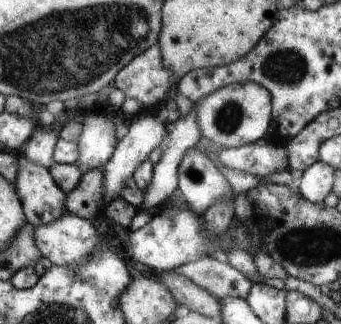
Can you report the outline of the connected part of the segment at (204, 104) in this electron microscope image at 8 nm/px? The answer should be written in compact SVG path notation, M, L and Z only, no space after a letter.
M243 82L220 87L194 103L196 121L202 137L219 147L238 148L270 135L272 117L272 93L261 84Z

